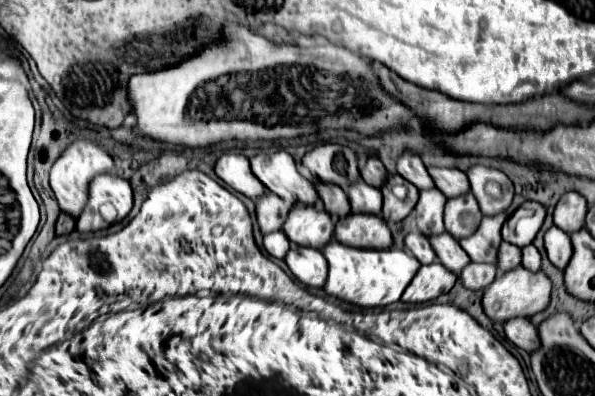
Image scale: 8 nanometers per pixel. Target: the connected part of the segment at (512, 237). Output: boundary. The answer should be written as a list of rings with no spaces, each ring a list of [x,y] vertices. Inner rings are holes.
[[[539,202],[521,204],[503,224],[503,240],[519,248],[531,244],[545,220],[545,206]]]

